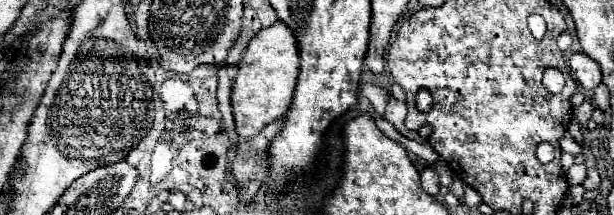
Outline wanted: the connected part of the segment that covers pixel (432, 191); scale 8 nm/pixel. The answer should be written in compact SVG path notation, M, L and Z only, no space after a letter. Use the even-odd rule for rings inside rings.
M426 167L422 173L420 173L420 179L422 179L422 188L430 195L438 195L440 191L440 175L434 167Z

